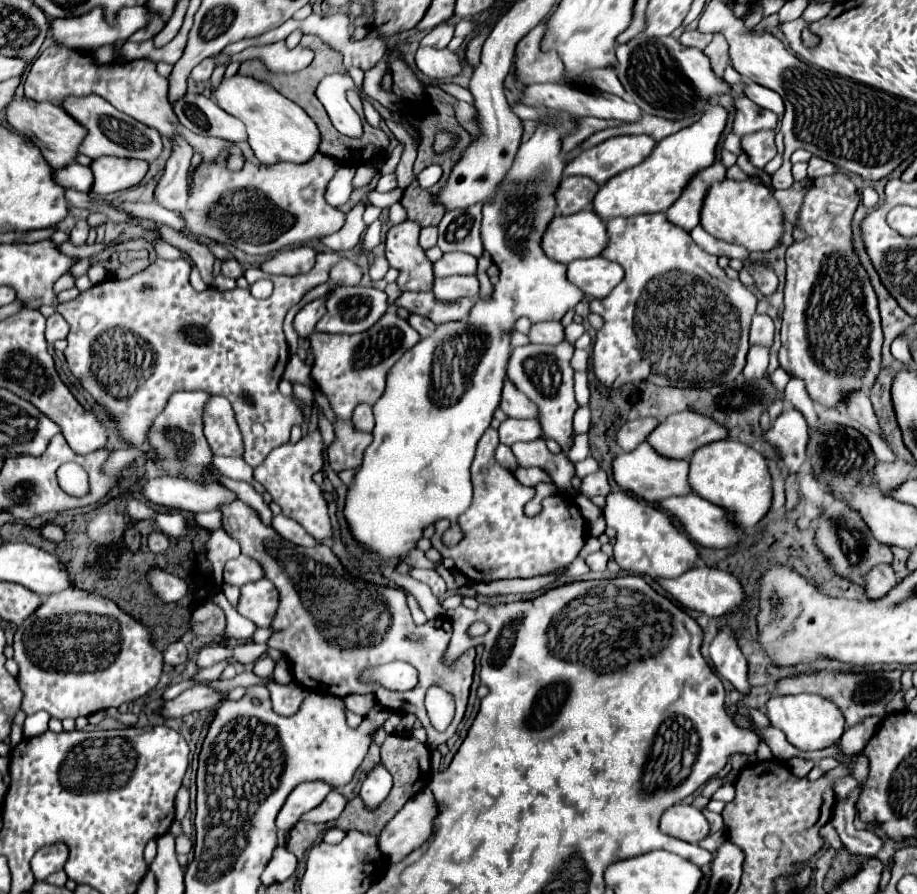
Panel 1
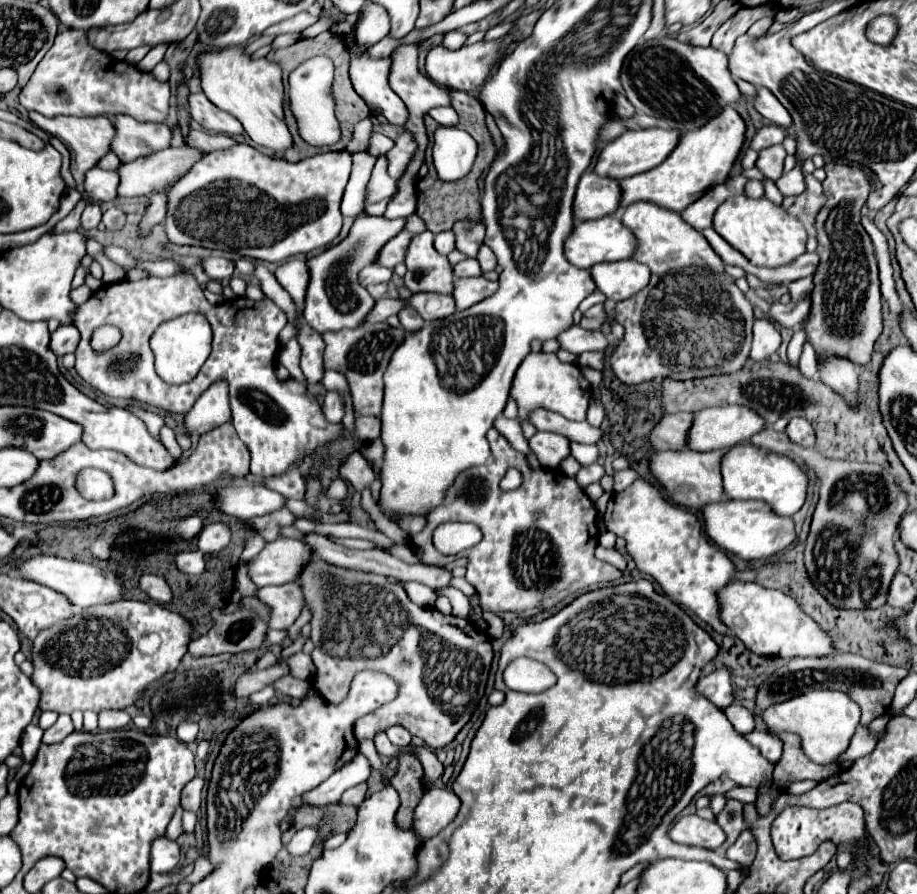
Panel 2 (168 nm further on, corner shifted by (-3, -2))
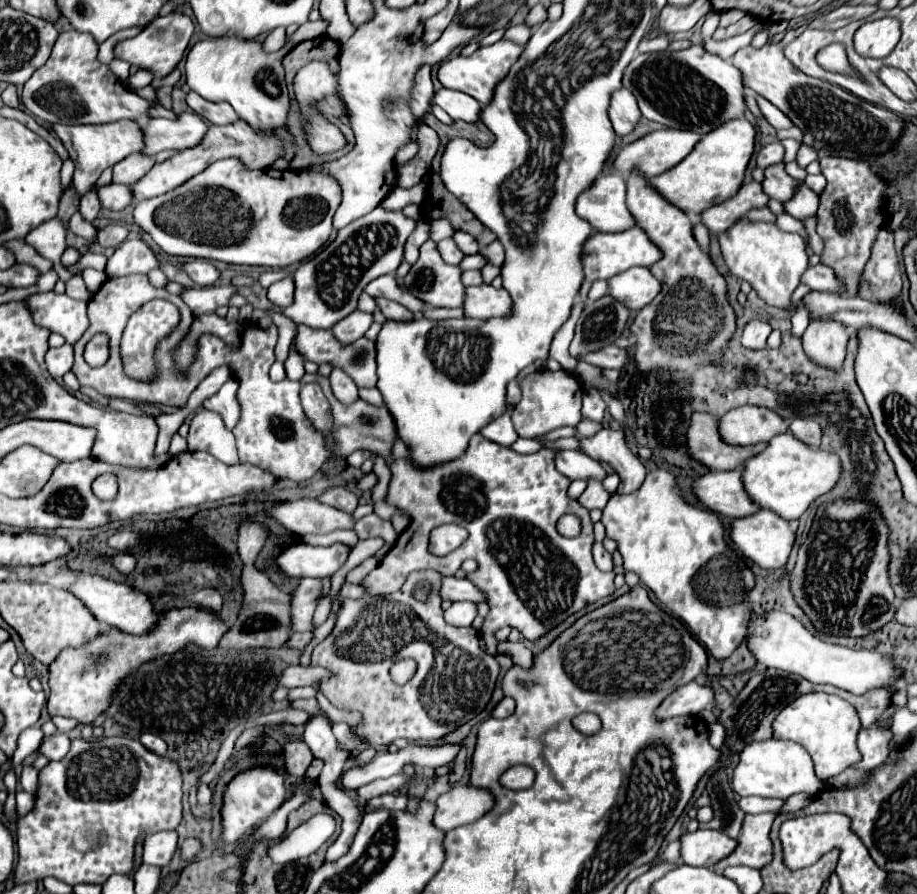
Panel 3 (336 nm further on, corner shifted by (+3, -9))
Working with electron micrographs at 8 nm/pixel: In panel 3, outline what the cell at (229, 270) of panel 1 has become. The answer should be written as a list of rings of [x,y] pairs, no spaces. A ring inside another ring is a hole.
[[[194,259],[194,261],[188,261],[184,263],[184,271],[188,273],[188,277],[200,285],[200,287],[206,287],[206,285],[214,285],[216,279],[218,279],[218,269],[208,263],[208,261],[202,261],[202,259]]]

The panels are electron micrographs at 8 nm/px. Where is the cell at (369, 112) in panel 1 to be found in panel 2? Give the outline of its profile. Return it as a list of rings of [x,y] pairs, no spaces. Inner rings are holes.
[[[372,135],[367,151],[375,157],[385,156],[386,152],[394,146],[394,141],[384,135]]]

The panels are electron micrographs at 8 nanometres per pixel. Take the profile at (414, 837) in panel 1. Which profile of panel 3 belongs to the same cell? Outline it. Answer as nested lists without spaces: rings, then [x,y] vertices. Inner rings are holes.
[[[456,783],[448,793],[438,797],[436,805],[434,825],[442,831],[450,831],[468,825],[490,811],[494,807],[494,795],[488,789],[472,787],[470,783]]]

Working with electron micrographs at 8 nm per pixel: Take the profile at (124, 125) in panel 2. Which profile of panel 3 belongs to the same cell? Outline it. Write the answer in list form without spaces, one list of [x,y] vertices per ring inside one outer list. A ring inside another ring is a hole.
[[[192,111],[176,115],[176,119],[150,119],[144,127],[144,141],[146,141],[146,155],[156,155],[162,149],[182,151],[194,147],[202,141],[208,131],[208,123],[194,115]]]

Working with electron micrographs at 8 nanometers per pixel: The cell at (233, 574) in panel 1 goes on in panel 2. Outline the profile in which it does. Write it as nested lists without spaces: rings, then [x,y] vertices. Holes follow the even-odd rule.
[[[278,538],[262,548],[258,556],[248,560],[248,578],[258,586],[294,582],[302,566],[312,560],[306,544],[292,538]]]

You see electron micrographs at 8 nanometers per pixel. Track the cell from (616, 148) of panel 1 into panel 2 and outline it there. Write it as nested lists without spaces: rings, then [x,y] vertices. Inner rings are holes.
[[[646,128],[646,130],[626,130],[622,136],[618,136],[616,140],[608,142],[600,156],[598,162],[594,166],[594,172],[600,176],[608,176],[614,180],[622,180],[640,172],[646,172],[654,166],[658,166],[660,162],[666,160],[666,156],[674,150],[674,146],[678,144],[678,130],[664,130],[664,128]]]

